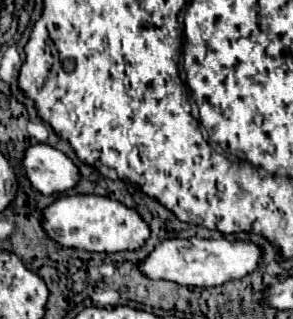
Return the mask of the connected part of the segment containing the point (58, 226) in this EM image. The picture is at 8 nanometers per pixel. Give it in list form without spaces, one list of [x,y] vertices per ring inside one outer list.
[[[69,195],[55,199],[43,209],[41,227],[49,239],[57,241],[61,247],[75,247],[85,251],[117,253],[137,249],[149,239],[149,227],[135,209],[127,209],[119,201],[97,195]]]

